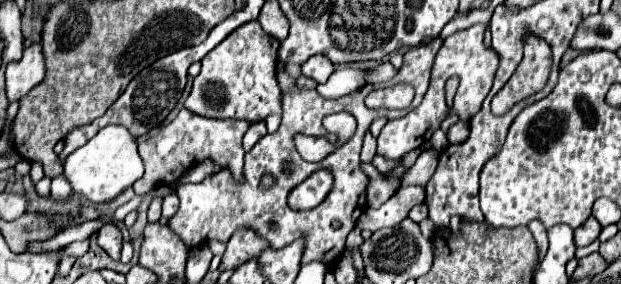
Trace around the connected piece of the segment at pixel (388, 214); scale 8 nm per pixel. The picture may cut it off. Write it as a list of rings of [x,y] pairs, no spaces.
[[[402,186],[386,204],[380,208],[366,208],[364,214],[358,218],[358,228],[360,230],[370,230],[376,232],[380,228],[394,228],[400,224],[408,212],[416,206],[422,204],[426,198],[424,186]]]

